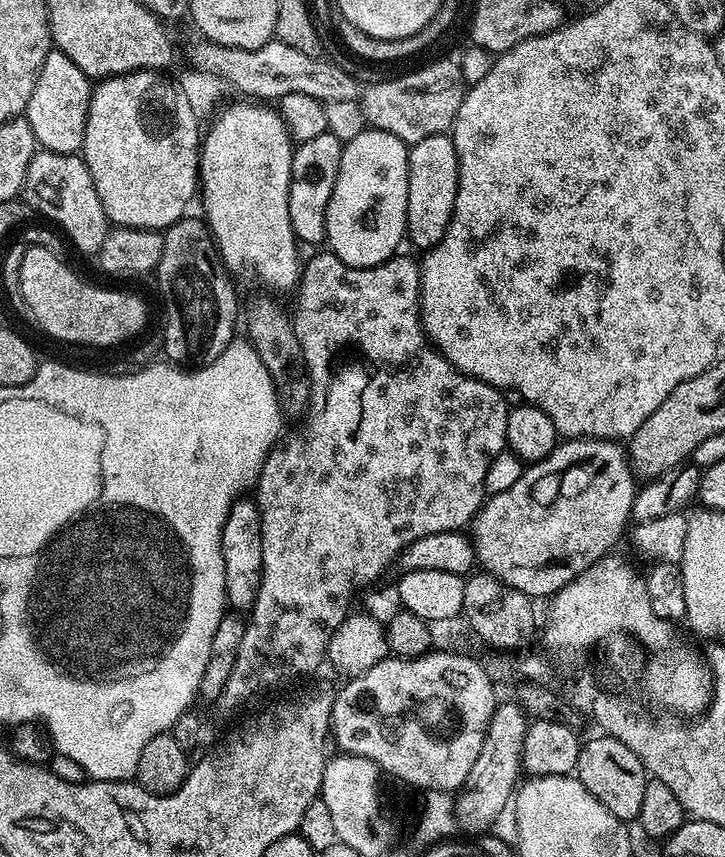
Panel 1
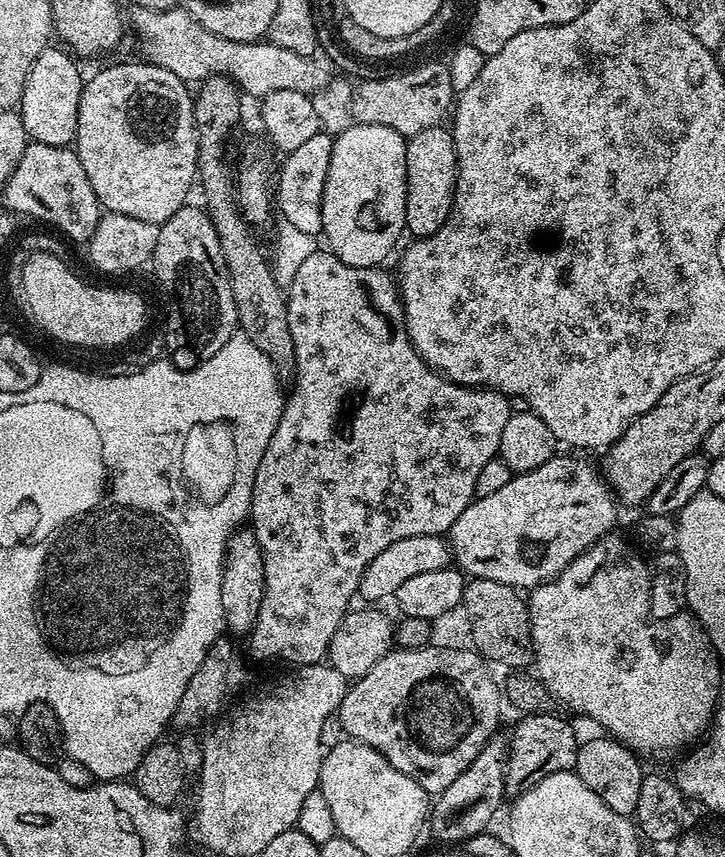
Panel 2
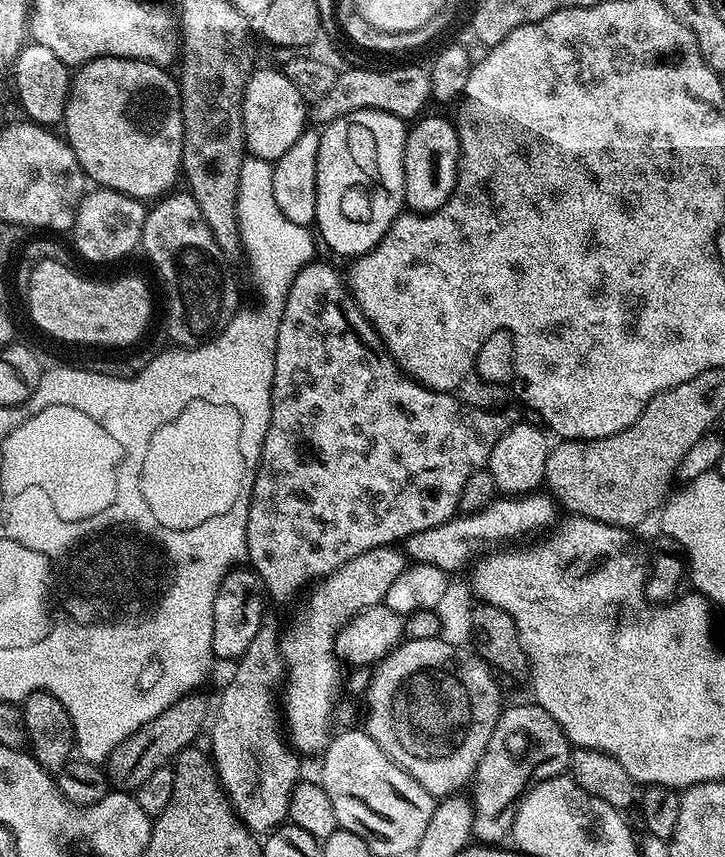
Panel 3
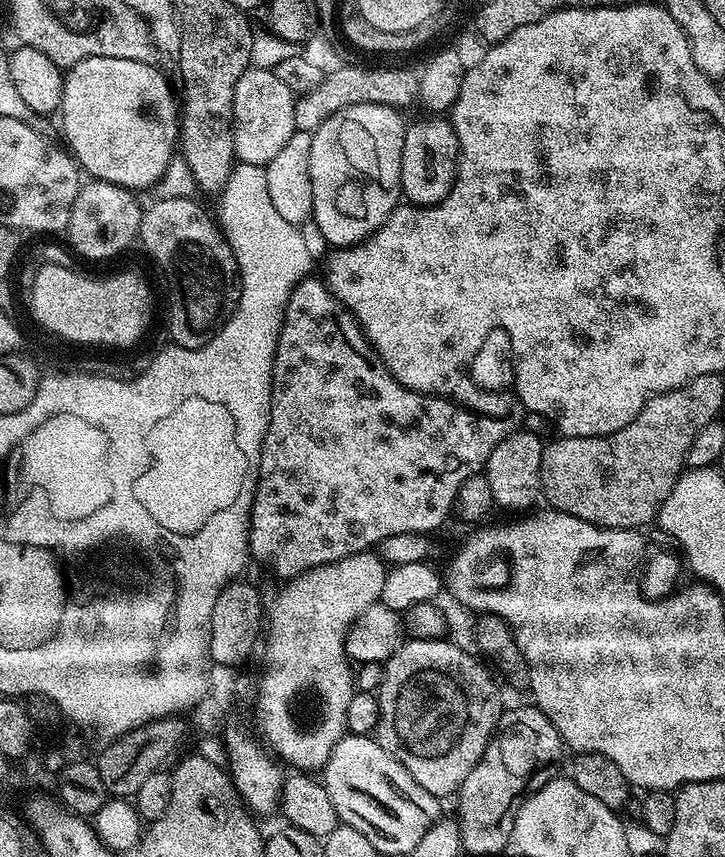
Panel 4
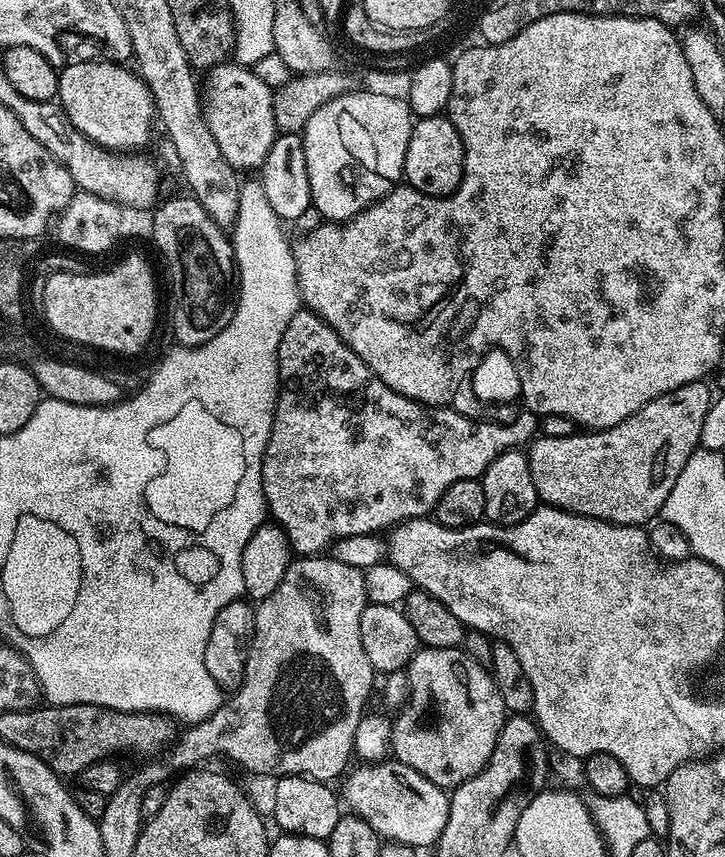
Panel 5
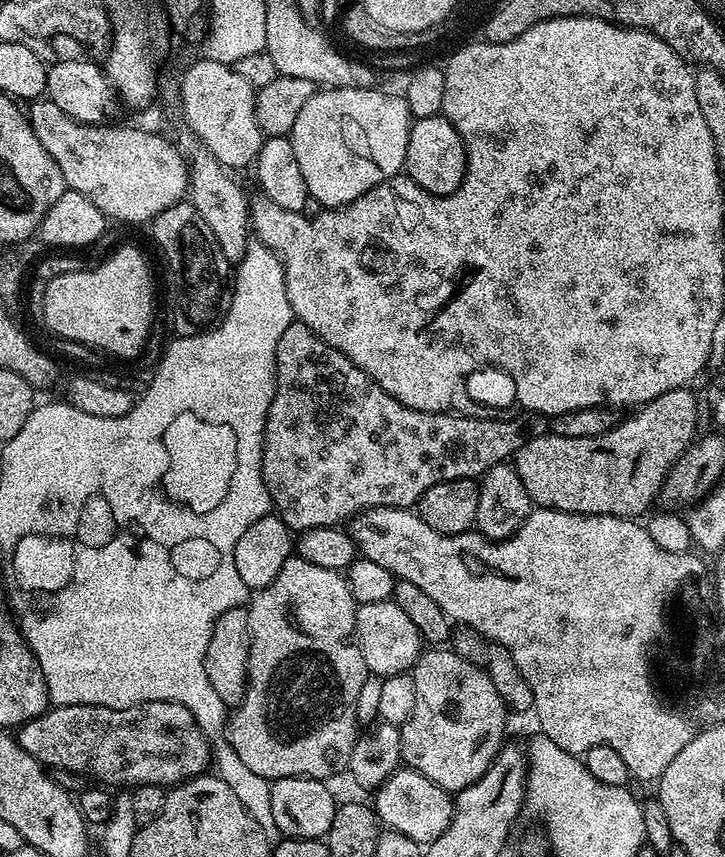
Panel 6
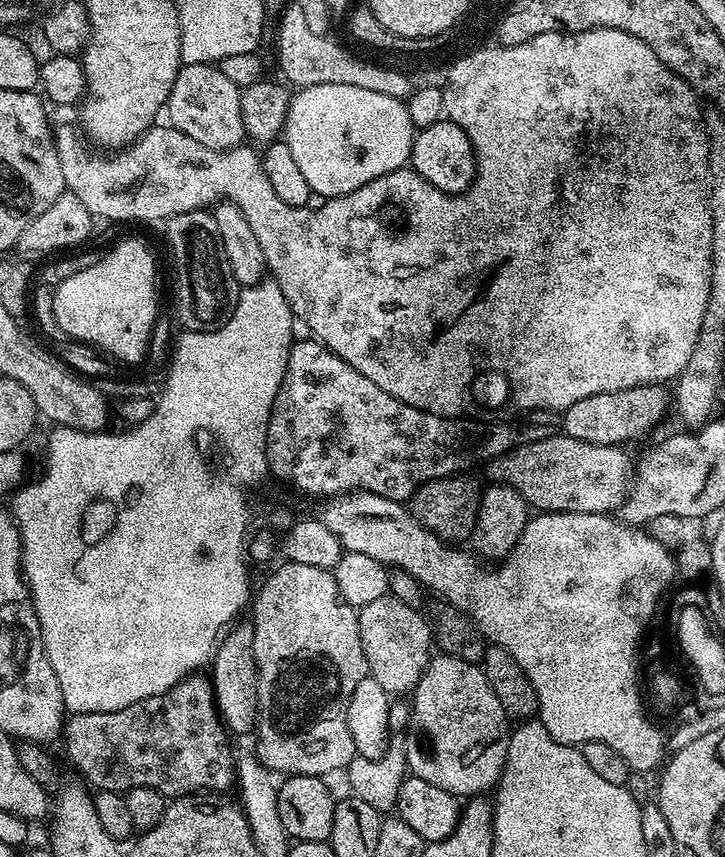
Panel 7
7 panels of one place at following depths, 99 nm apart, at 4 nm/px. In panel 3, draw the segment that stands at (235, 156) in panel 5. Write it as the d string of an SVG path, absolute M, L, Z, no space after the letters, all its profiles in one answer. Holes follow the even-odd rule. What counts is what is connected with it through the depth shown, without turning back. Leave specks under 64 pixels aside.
M257 67L249 75L244 91L242 118L244 119L244 142L251 155L274 162L304 133L310 112L306 102L298 94L294 82L283 71Z

